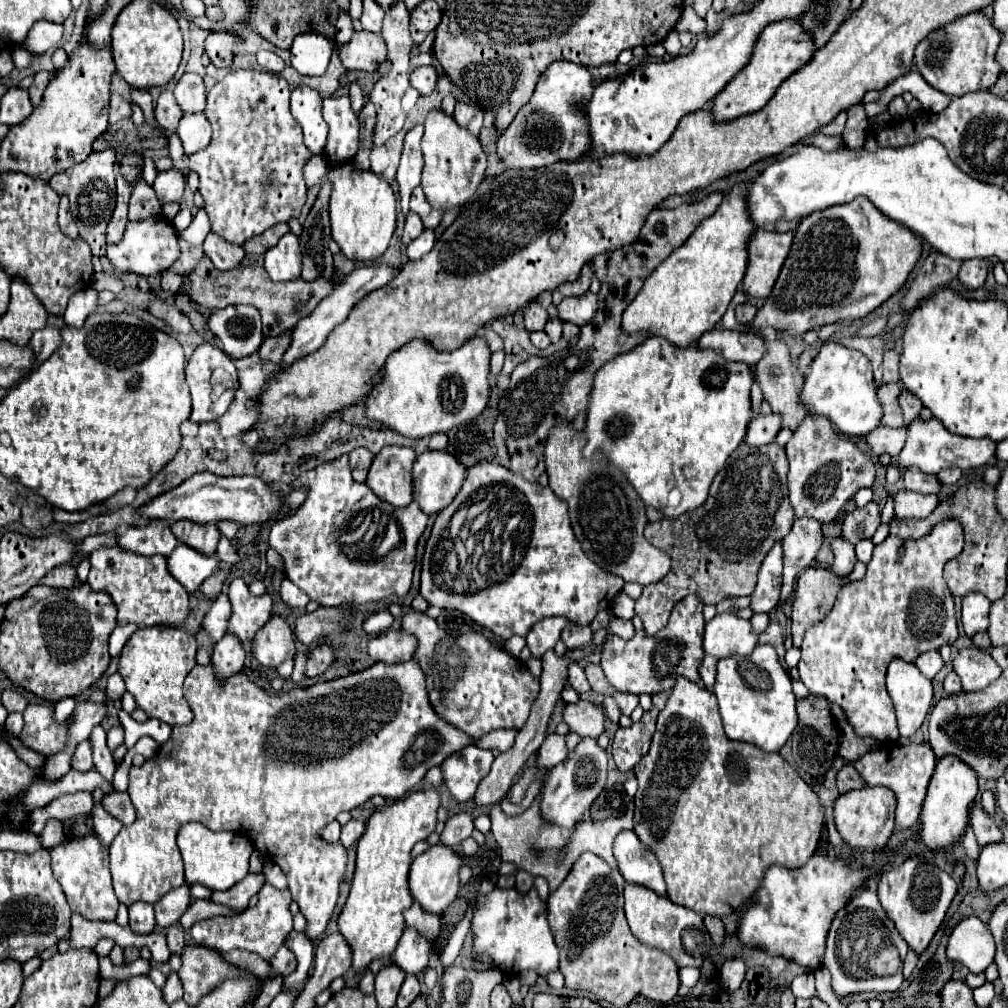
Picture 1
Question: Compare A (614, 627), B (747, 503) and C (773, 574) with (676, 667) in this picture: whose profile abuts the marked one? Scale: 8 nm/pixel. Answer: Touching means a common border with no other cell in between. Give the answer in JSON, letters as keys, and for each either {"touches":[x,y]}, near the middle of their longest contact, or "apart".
{"A":{"touches":[620,636]},"B":{"touches":[670,613]},"C":"apart"}

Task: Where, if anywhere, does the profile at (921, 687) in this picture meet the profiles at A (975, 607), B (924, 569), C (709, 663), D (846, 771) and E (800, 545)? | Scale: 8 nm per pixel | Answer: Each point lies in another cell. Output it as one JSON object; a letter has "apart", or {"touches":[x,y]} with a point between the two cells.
{"A":"apart","B":{"touches":[888,693]},"C":"apart","D":"apart","E":"apart"}

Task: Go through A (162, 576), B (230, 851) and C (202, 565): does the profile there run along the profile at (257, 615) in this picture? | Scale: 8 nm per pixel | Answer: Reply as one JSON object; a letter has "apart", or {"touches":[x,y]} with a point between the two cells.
{"A":"apart","B":"apart","C":"apart"}

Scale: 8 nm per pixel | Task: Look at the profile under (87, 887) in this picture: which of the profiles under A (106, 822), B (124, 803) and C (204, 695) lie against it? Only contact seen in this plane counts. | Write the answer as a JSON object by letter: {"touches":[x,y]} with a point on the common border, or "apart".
{"A":{"touches":[100,838]},"B":"apart","C":{"touches":[111,876]}}

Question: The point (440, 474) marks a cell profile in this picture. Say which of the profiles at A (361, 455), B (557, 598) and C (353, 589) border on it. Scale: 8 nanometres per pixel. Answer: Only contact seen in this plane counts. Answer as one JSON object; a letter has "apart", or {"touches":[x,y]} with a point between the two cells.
{"A":"apart","B":{"touches":[457,491]},"C":{"touches":[421,508]}}

